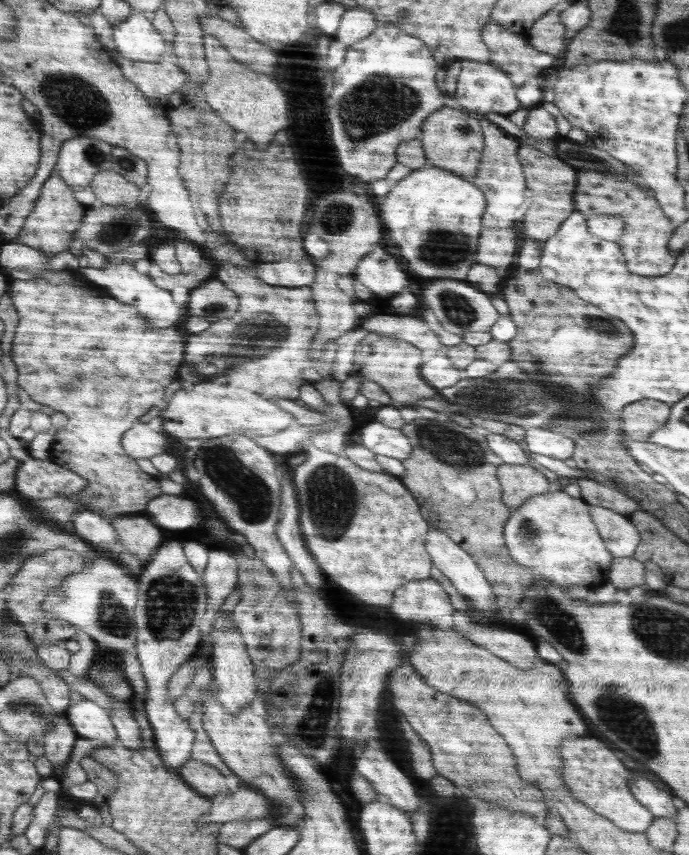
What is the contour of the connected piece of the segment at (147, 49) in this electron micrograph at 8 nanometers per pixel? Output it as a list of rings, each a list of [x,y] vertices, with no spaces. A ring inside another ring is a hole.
[[[133,12],[124,22],[113,26],[117,51],[130,60],[155,63],[165,50],[163,36],[150,22],[150,14]]]

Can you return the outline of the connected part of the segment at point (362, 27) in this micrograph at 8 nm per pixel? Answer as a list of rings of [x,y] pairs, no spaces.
[[[354,7],[344,11],[337,32],[333,38],[346,46],[360,42],[370,36],[377,27],[375,14],[365,8]]]

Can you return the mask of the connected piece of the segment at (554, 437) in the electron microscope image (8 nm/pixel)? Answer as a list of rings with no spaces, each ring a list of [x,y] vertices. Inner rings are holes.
[[[530,427],[524,435],[530,453],[566,461],[574,455],[575,444],[571,438],[553,430]]]

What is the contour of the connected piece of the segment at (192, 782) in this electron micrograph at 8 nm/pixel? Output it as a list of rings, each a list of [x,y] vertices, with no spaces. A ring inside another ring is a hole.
[[[192,756],[184,762],[179,770],[179,776],[184,779],[200,796],[211,800],[218,793],[229,793],[226,776],[208,763],[193,759]]]

